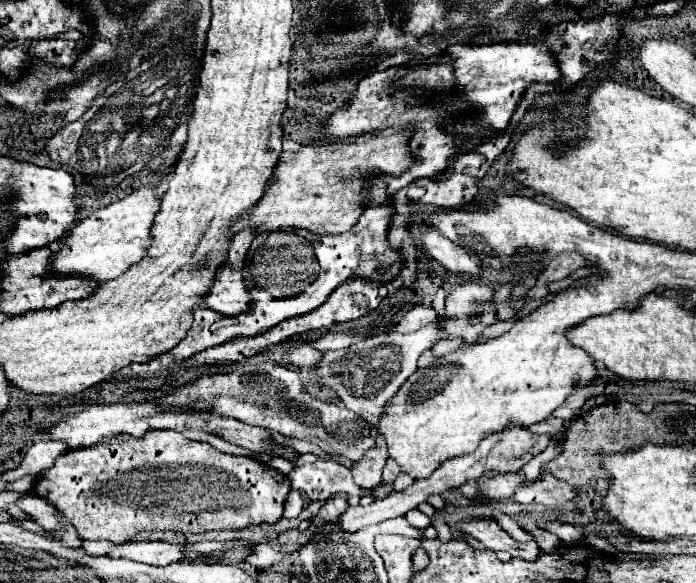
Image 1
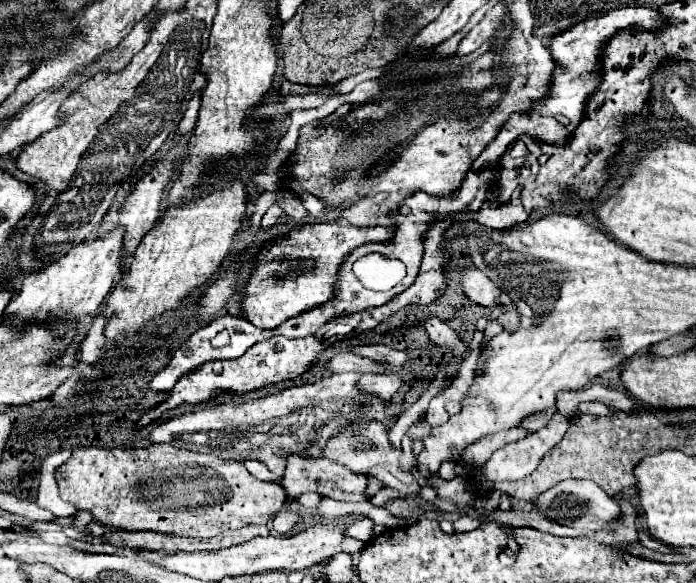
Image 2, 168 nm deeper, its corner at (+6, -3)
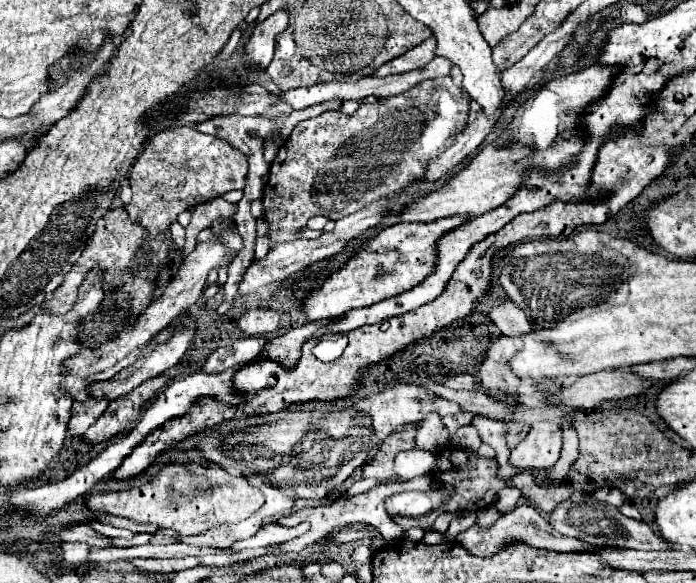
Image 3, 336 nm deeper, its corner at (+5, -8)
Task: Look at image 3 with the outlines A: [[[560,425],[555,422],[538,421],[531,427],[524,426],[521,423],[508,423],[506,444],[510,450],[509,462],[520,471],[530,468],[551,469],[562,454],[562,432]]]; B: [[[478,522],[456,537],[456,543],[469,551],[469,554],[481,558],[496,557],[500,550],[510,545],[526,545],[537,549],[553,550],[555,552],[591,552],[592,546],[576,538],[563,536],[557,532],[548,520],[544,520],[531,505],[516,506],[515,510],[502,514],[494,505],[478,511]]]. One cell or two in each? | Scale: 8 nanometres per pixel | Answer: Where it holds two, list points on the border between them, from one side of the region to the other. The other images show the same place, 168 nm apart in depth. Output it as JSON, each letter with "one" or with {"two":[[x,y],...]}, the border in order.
{"A":{"two":[[530,427],[526,436],[510,451]]},"B":{"two":[[502,515],[487,526],[476,525]]}}

